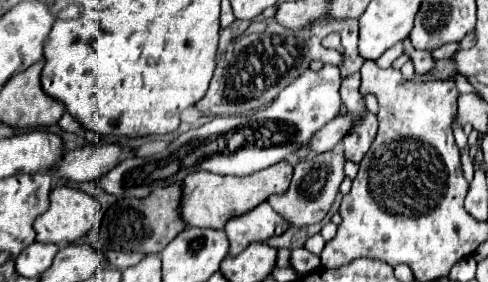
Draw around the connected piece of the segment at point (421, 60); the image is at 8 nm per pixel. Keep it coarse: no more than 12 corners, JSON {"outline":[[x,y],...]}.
{"outline":[[402,40],[404,54],[412,58],[416,74],[424,74],[436,64],[430,52],[412,48]]}

